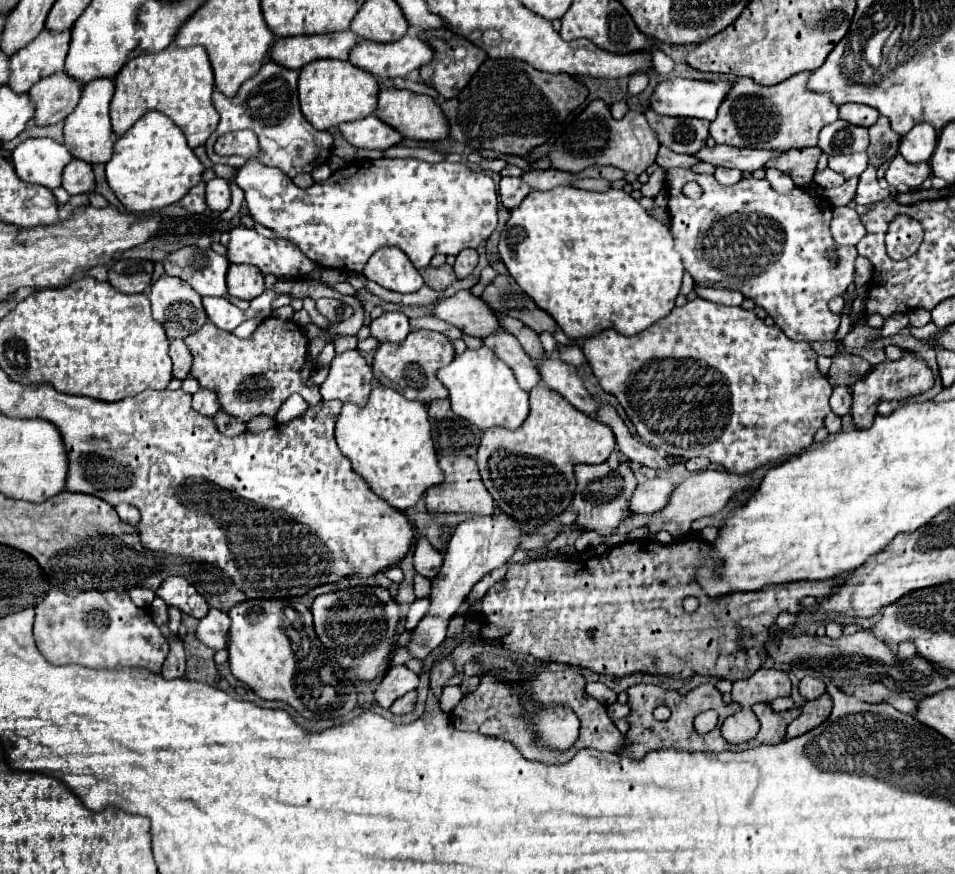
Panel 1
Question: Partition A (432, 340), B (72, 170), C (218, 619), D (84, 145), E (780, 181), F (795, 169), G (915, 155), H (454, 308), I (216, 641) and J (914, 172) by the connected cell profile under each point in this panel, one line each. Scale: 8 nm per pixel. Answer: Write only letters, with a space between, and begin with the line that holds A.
A
B
C I
D
E
F
G
H
J

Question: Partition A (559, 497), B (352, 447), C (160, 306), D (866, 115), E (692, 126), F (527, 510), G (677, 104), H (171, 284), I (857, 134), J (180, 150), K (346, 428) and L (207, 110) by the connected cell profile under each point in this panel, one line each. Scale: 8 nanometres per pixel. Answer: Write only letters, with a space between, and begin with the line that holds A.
A F
B K
C H
D
E
G
I
J
L

